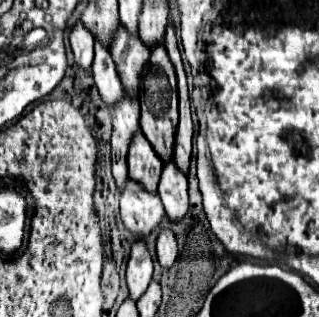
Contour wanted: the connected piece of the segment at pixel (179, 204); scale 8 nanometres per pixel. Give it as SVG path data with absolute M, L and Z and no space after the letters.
M164 162L158 194L162 198L164 210L172 222L180 222L188 210L188 182L182 170L178 170L176 162Z

